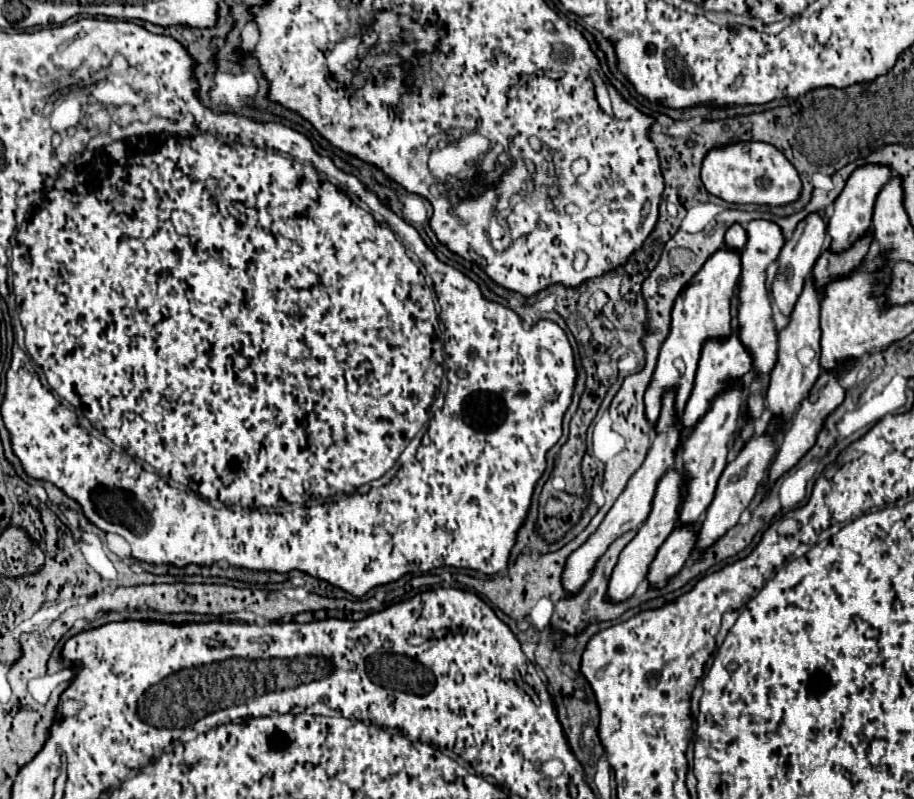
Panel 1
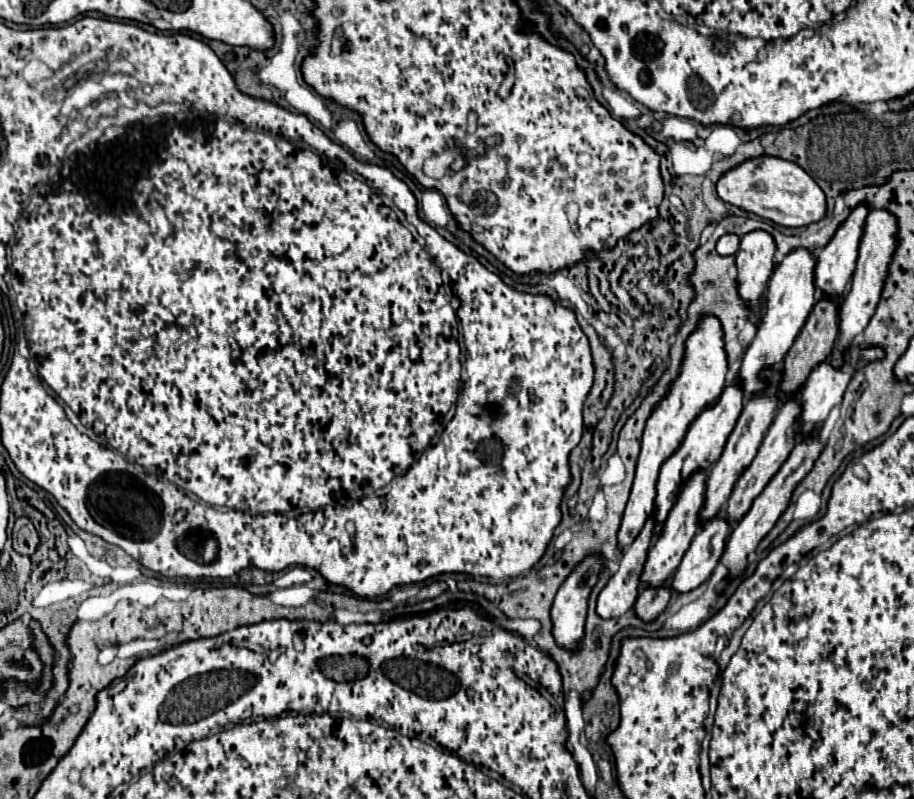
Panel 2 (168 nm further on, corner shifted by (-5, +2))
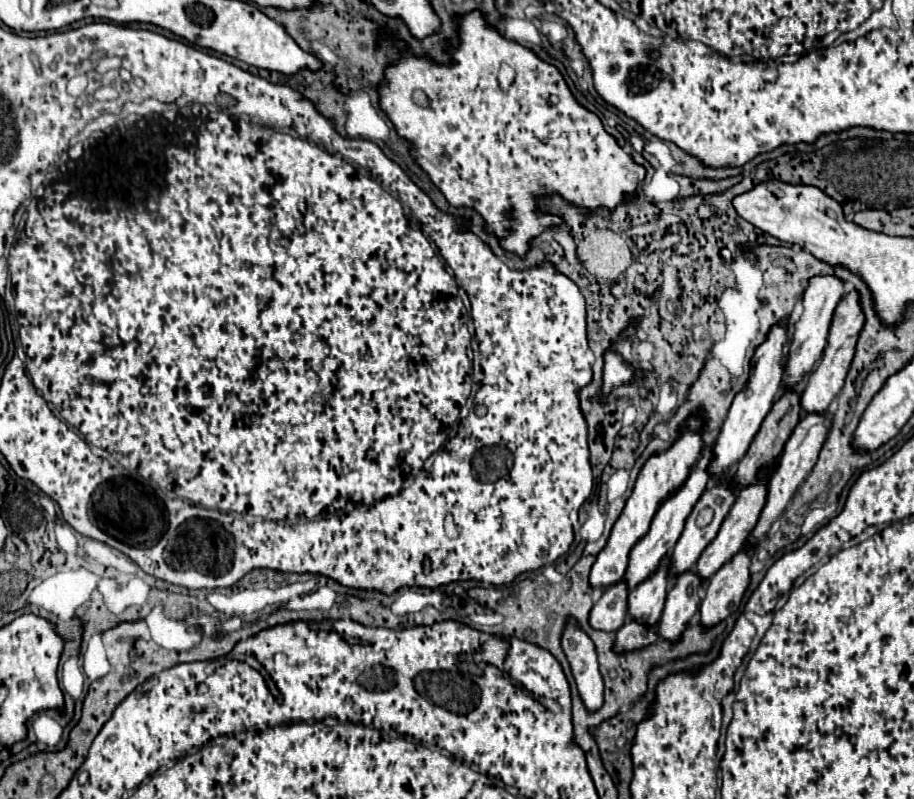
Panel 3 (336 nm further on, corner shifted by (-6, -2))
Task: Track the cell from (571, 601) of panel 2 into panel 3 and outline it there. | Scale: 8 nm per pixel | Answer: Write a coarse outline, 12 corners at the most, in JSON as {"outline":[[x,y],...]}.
{"outline":[[575,618],[561,648],[587,710],[603,704],[595,646]]}

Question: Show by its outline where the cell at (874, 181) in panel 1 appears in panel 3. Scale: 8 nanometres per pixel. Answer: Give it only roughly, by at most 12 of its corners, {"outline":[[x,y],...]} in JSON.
{"outline":[[809,278],[791,332],[783,388],[821,358],[843,280]]}

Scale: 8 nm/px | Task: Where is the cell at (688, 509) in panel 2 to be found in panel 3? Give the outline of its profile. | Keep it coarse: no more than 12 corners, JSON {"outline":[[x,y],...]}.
{"outline":[[667,562],[655,578],[629,592],[629,614],[641,624],[661,618]]}

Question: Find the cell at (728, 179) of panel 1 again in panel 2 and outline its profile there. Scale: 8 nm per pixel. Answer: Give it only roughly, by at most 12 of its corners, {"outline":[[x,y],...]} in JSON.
{"outline":[[746,160],[718,196],[784,228],[826,216],[826,194],[798,164]]}

